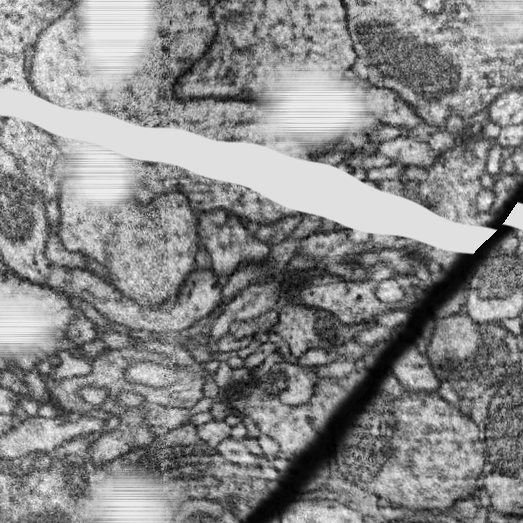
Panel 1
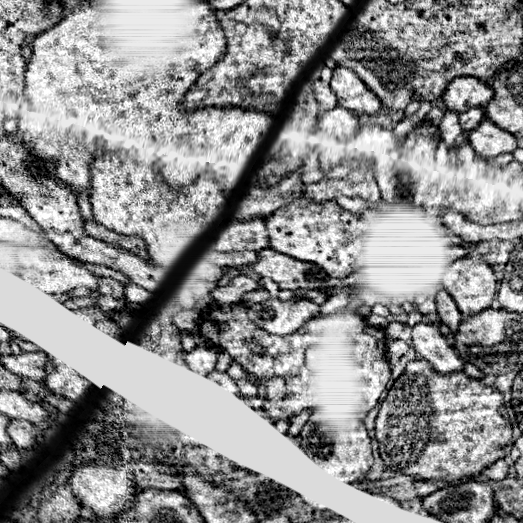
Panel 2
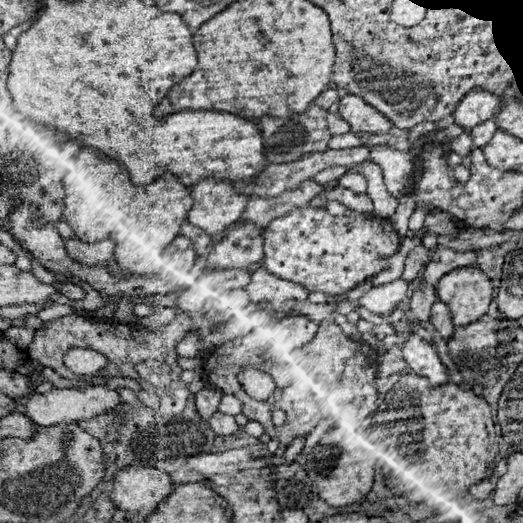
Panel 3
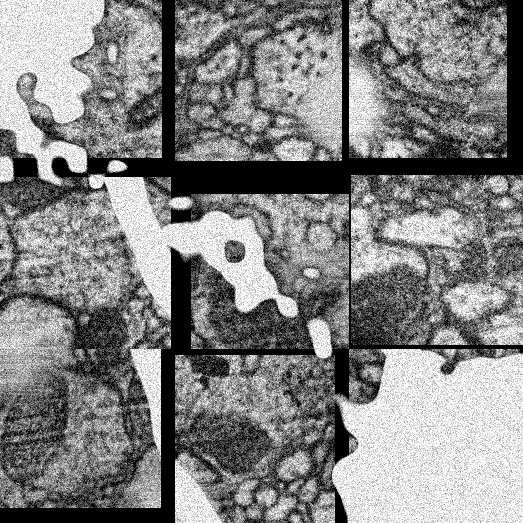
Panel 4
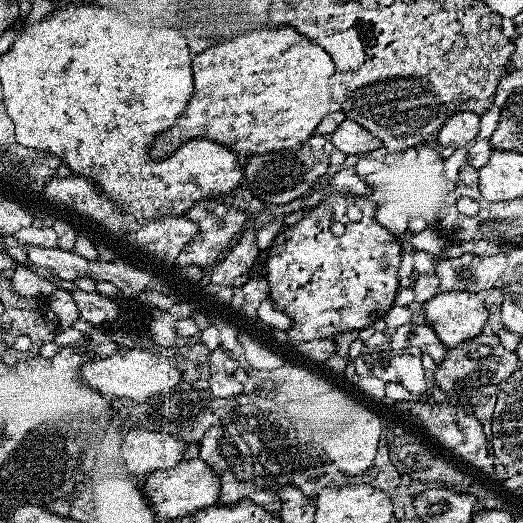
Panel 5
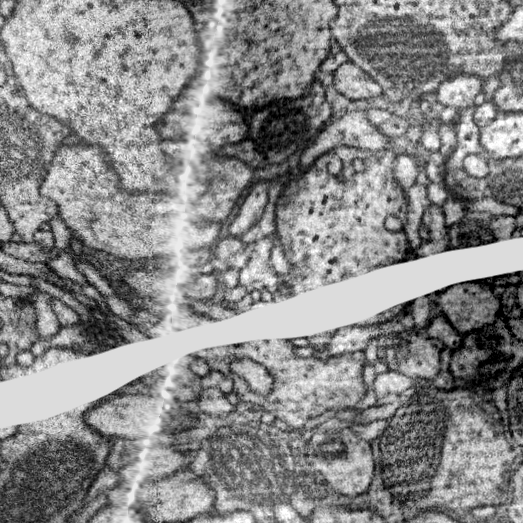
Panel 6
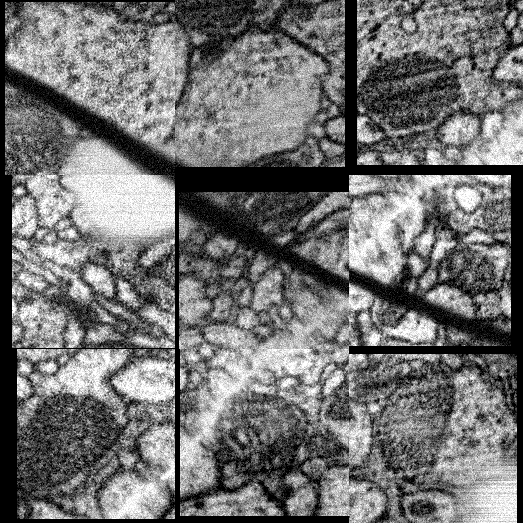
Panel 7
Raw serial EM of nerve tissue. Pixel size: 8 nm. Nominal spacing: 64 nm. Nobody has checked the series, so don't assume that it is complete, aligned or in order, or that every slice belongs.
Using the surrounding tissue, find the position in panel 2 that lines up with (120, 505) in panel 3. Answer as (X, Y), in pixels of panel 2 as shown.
(84, 494)

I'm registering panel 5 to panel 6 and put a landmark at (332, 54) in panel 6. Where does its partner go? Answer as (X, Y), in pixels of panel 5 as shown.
(330, 114)

